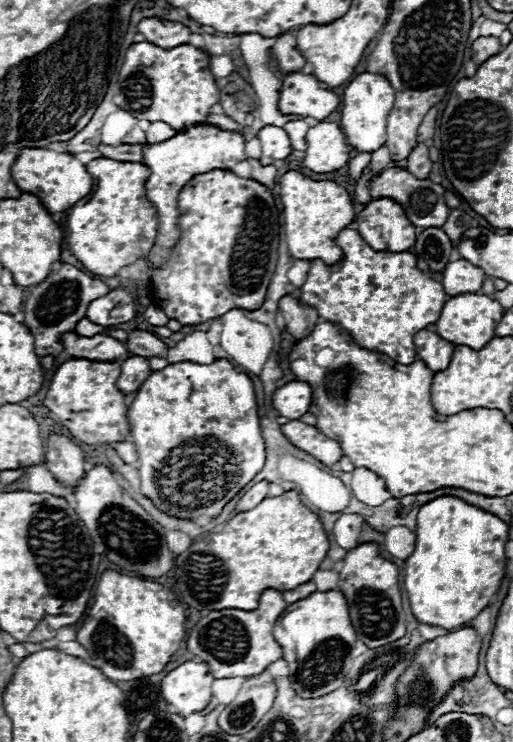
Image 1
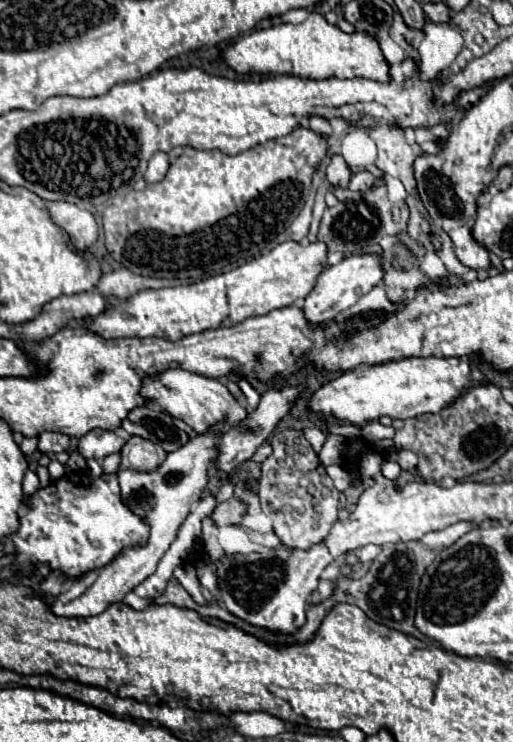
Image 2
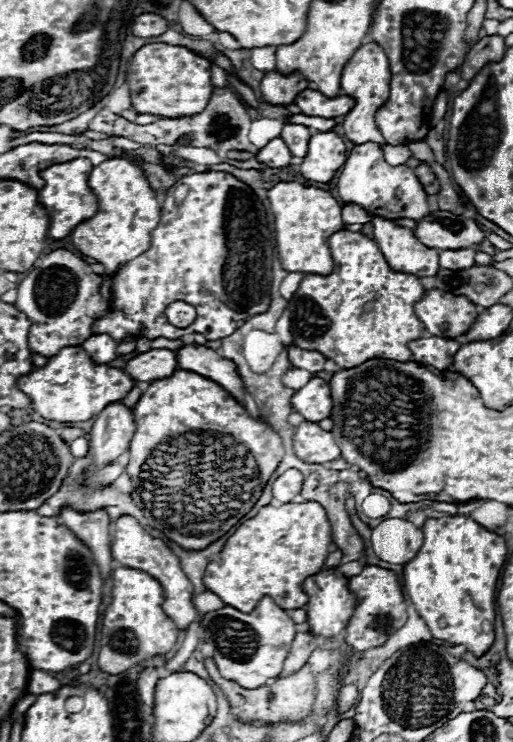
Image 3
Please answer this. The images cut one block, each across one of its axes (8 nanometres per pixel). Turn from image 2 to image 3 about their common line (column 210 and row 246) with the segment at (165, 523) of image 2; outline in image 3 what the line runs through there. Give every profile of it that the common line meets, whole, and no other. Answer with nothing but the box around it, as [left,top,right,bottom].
[412,210,486,250]

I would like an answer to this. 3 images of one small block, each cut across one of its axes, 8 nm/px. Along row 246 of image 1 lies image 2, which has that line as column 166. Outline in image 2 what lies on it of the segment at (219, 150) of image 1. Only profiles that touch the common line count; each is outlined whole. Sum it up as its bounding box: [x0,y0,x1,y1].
[144,152,170,184]

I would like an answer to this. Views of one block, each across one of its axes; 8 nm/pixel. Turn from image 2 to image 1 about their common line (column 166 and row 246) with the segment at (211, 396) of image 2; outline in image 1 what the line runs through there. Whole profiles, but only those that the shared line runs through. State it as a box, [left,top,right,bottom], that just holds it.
[354,198,416,252]

